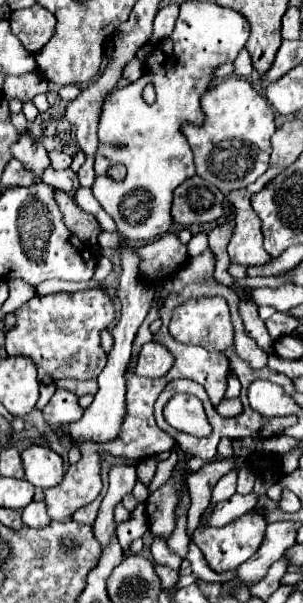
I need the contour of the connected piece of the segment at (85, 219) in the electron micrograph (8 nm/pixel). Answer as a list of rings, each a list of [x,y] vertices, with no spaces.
[[[57,191],[55,199],[57,199],[57,203],[59,203],[61,211],[63,211],[63,221],[67,223],[67,227],[71,227],[71,231],[81,241],[85,241],[85,243],[91,241],[91,245],[97,243],[97,237],[101,233],[97,219],[93,215],[87,215],[83,209],[75,207],[73,199],[69,195],[65,195],[63,191]]]

